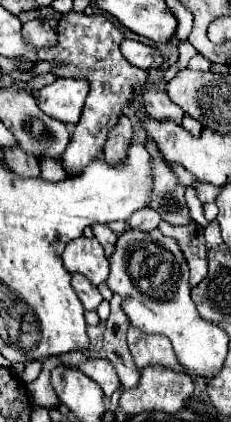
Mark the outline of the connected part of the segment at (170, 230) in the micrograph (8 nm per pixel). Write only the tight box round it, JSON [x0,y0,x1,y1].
[159,221,207,287]

